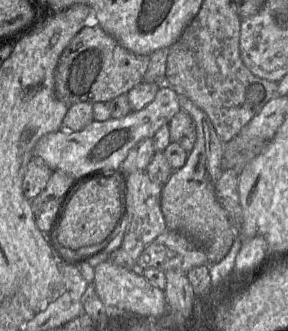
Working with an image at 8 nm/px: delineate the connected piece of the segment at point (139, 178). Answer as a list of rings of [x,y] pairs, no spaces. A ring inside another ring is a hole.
[[[137,171],[126,175],[126,189],[128,217],[121,248],[127,256],[127,263],[122,267],[135,270],[140,254],[167,229],[167,226],[161,209],[162,186],[152,181],[146,171]]]

